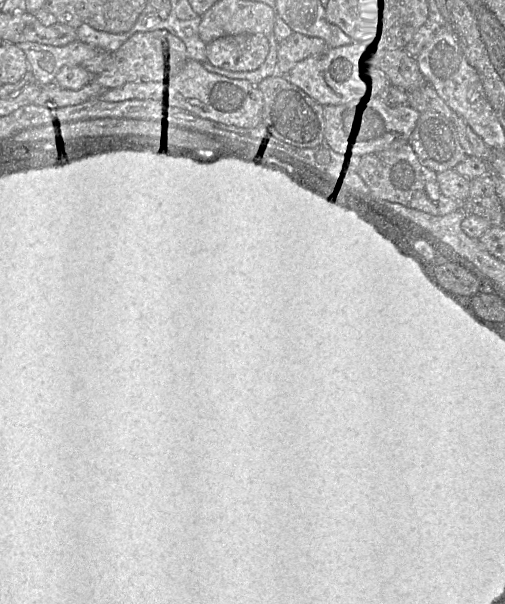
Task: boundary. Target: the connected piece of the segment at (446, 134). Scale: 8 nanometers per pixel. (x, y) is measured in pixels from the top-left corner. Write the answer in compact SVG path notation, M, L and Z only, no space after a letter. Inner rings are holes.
M434 111L420 112L409 143L421 164L436 173L454 169L467 157L454 124Z

